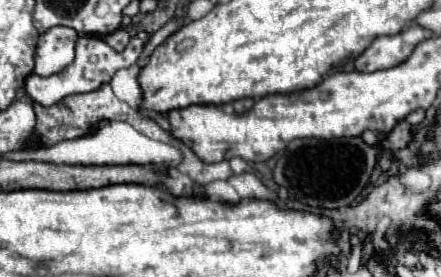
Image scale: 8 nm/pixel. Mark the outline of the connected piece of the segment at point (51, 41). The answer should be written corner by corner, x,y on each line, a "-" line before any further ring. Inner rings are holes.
55,26
49,28
45,34
41,34
37,42
33,74
51,76
69,66
75,56
77,38
79,34
67,26

